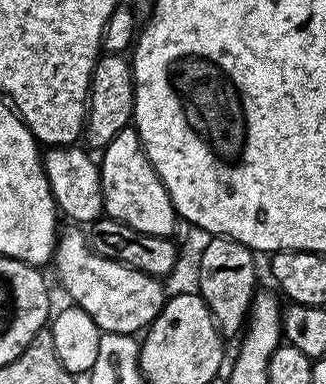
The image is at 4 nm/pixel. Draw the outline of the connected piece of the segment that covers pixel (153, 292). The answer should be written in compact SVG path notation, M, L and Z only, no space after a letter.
M68 228L72 229L59 234L54 254L54 266L60 276L61 287L68 292L67 300L86 311L103 332L136 335L147 330L153 319L164 310L165 286L142 271L98 255L89 247L83 228Z

